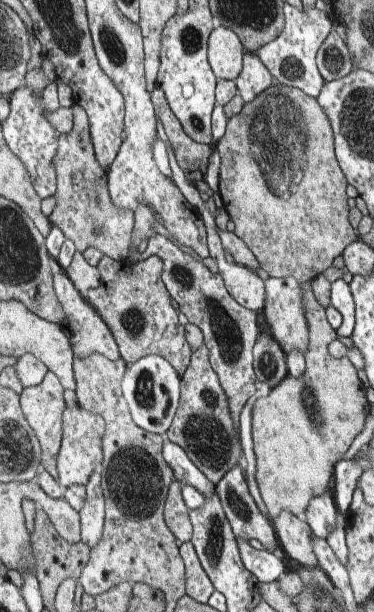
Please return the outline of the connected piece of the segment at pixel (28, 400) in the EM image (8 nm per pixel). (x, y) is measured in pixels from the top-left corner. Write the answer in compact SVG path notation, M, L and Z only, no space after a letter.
M48 370L42 383L23 388L19 399L22 411L24 412L30 427L37 435L38 442L41 445L42 467L44 467L50 475L55 476L56 480L59 479L57 472L57 459L63 436L63 411L67 407L64 394L65 389L60 383L58 376Z

